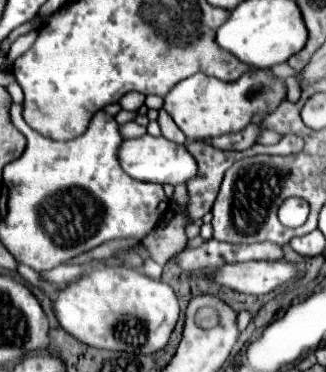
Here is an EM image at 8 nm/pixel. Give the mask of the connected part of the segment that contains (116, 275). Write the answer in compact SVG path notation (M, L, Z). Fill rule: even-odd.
M98 264L90 274L76 278L58 290L54 312L62 328L86 346L130 354L154 354L162 350L178 322L178 300L174 290L146 274L126 268Z

